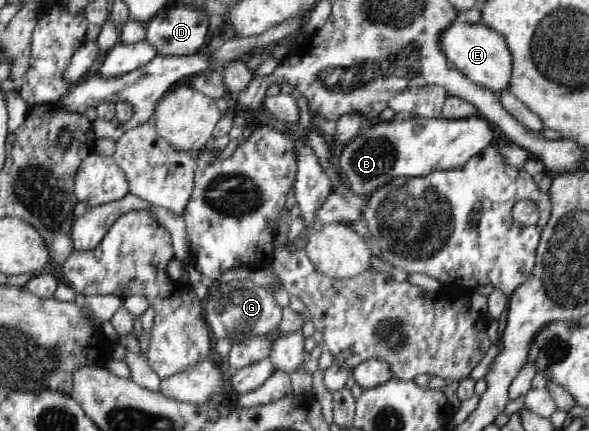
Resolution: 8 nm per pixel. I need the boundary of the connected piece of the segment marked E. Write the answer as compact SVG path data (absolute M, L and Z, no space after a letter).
M457 19L441 33L441 52L451 61L455 68L467 79L475 84L488 88L493 93L509 89L511 83L511 54L503 35L491 30L483 23L470 23Z

